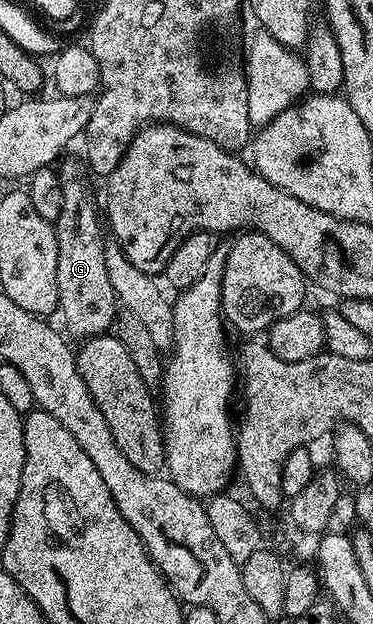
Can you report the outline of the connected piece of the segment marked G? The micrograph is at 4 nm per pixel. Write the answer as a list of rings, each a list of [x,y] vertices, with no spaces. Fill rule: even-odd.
[[[79,158],[67,159],[58,167],[62,181],[62,213],[58,213],[54,224],[58,241],[58,311],[61,316],[64,314],[67,334],[77,335],[77,340],[83,341],[113,330],[118,300],[106,273],[106,231],[102,226],[101,208],[100,211],[96,208],[96,199],[84,180],[85,164]]]

